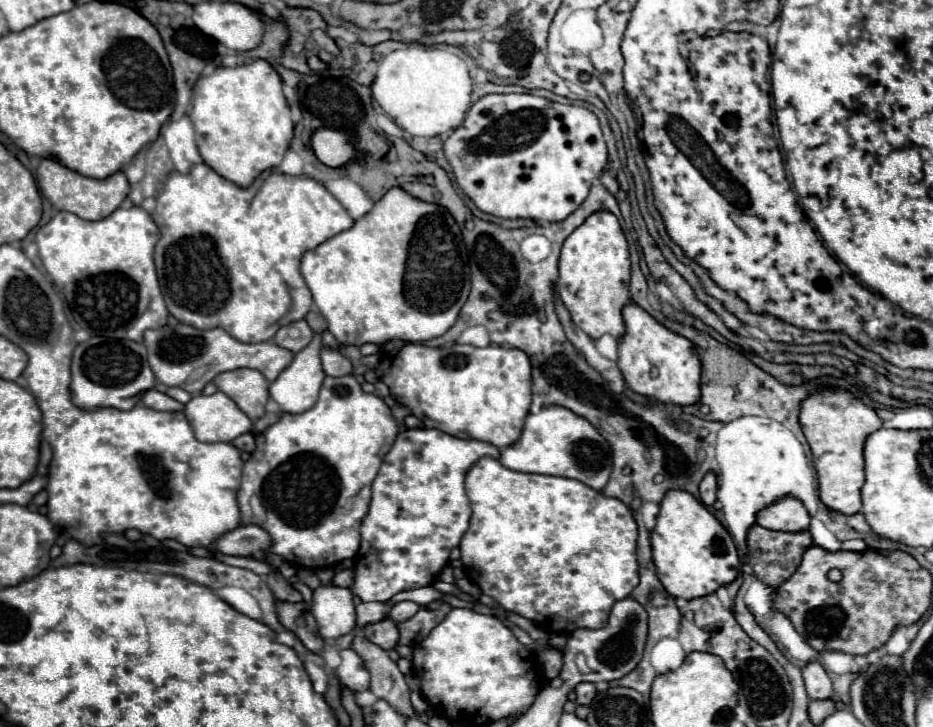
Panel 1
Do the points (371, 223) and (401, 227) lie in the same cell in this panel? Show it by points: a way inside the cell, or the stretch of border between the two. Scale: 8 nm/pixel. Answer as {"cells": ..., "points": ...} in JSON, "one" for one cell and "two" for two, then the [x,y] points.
{"cells":"one","points":[[403,224]]}

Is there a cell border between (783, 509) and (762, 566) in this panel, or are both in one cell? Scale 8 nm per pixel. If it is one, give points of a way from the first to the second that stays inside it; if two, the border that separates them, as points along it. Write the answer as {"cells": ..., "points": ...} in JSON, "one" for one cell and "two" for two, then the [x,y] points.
{"cells":"two","points":[[756,522],[759,525],[762,525],[763,527],[766,527],[767,529],[773,531],[797,532],[808,530]]}

